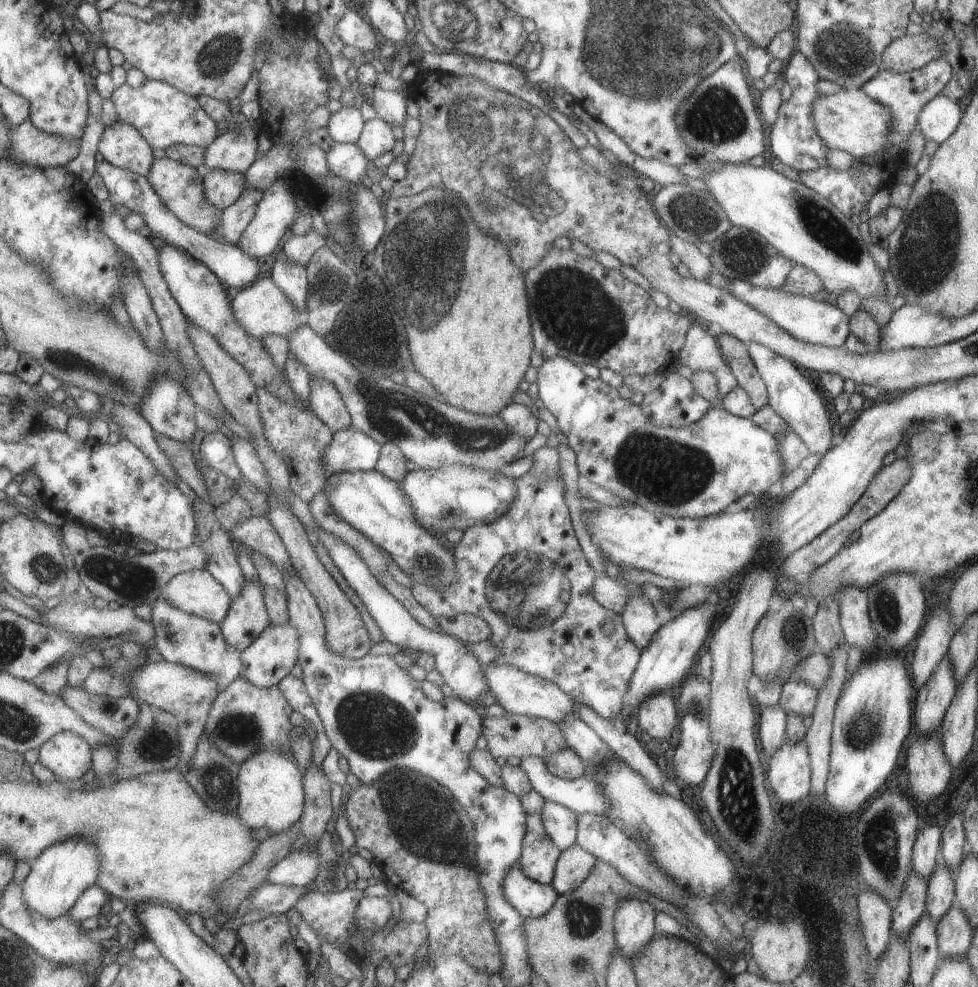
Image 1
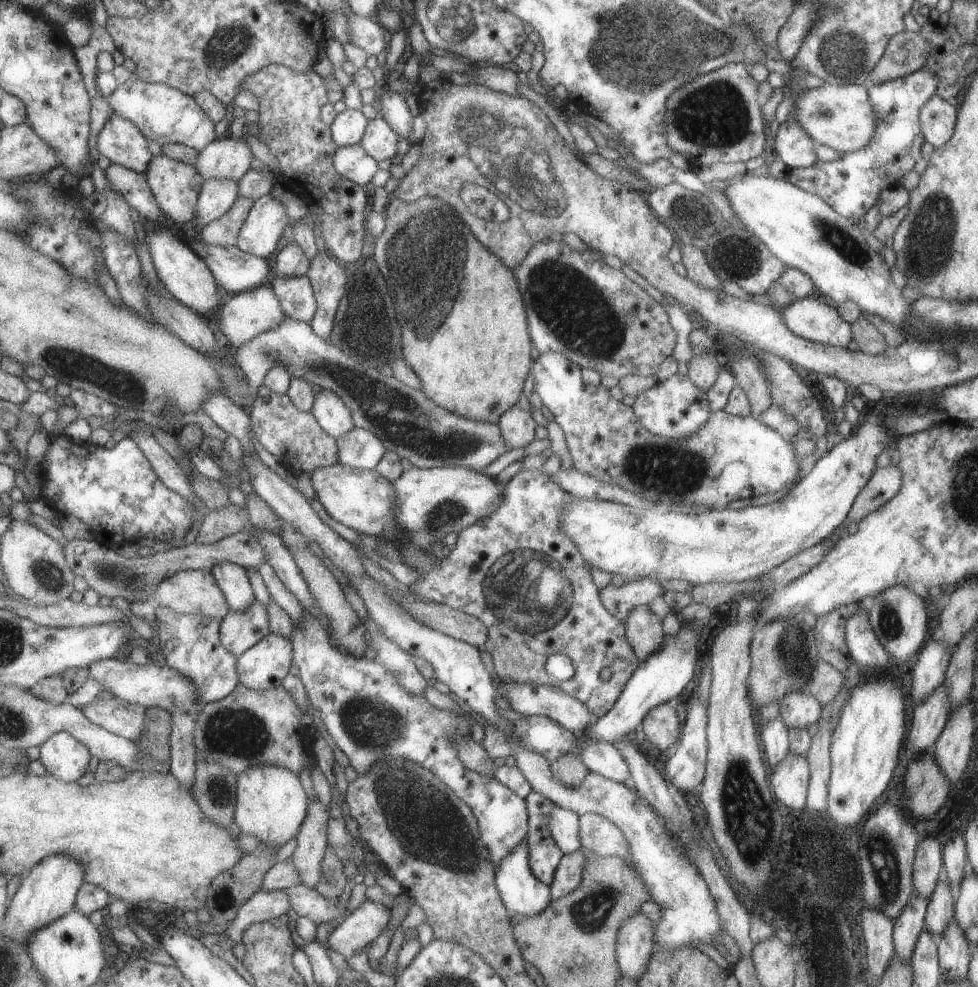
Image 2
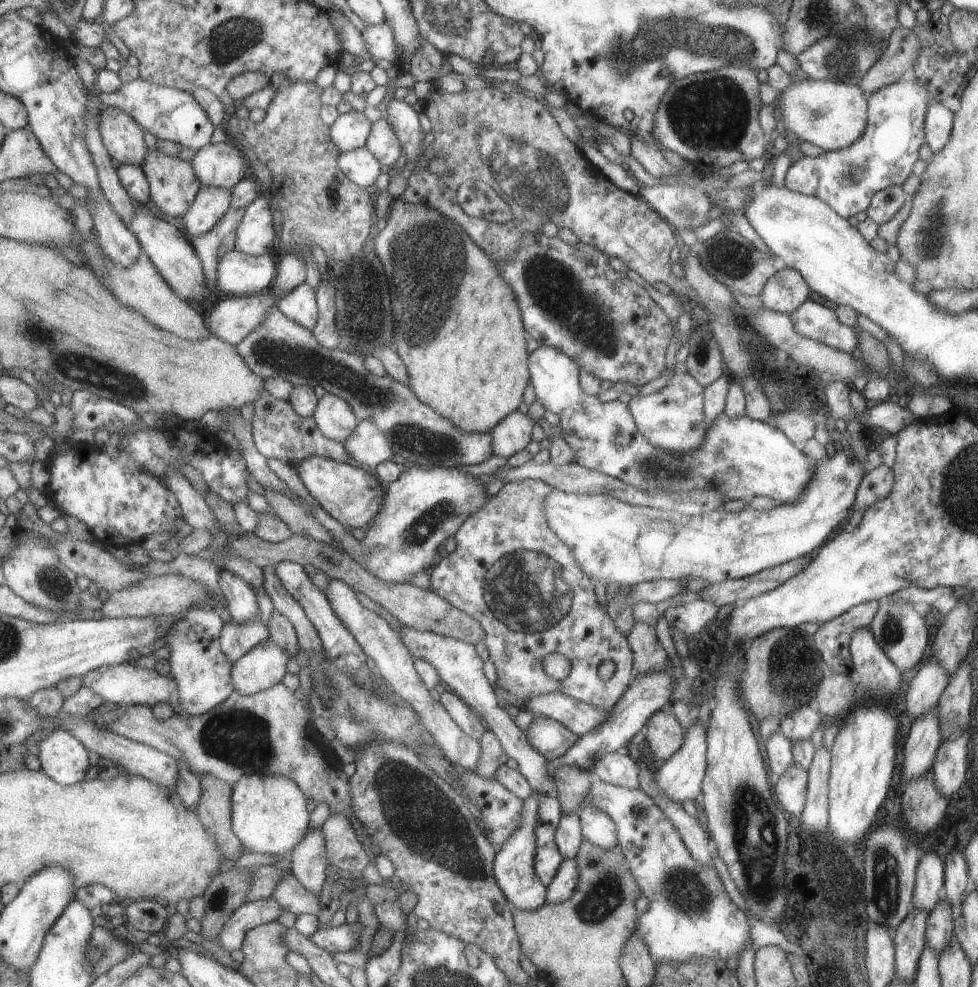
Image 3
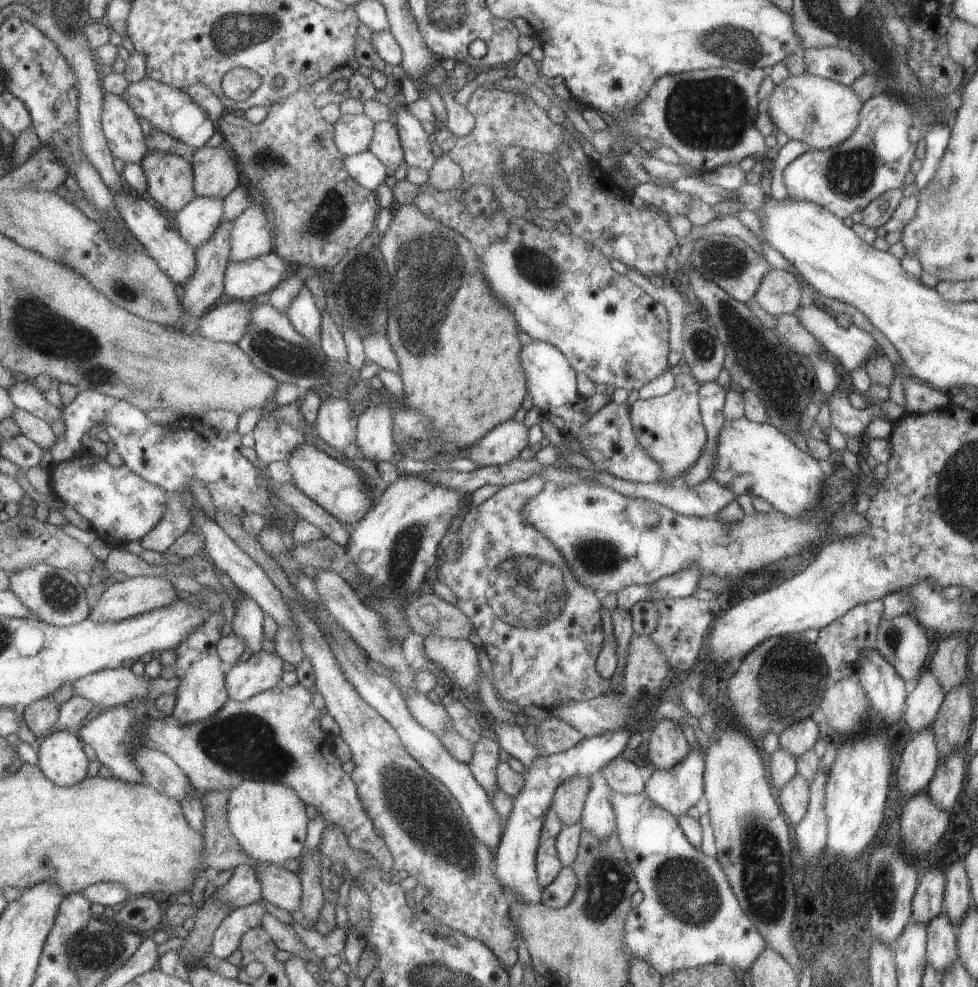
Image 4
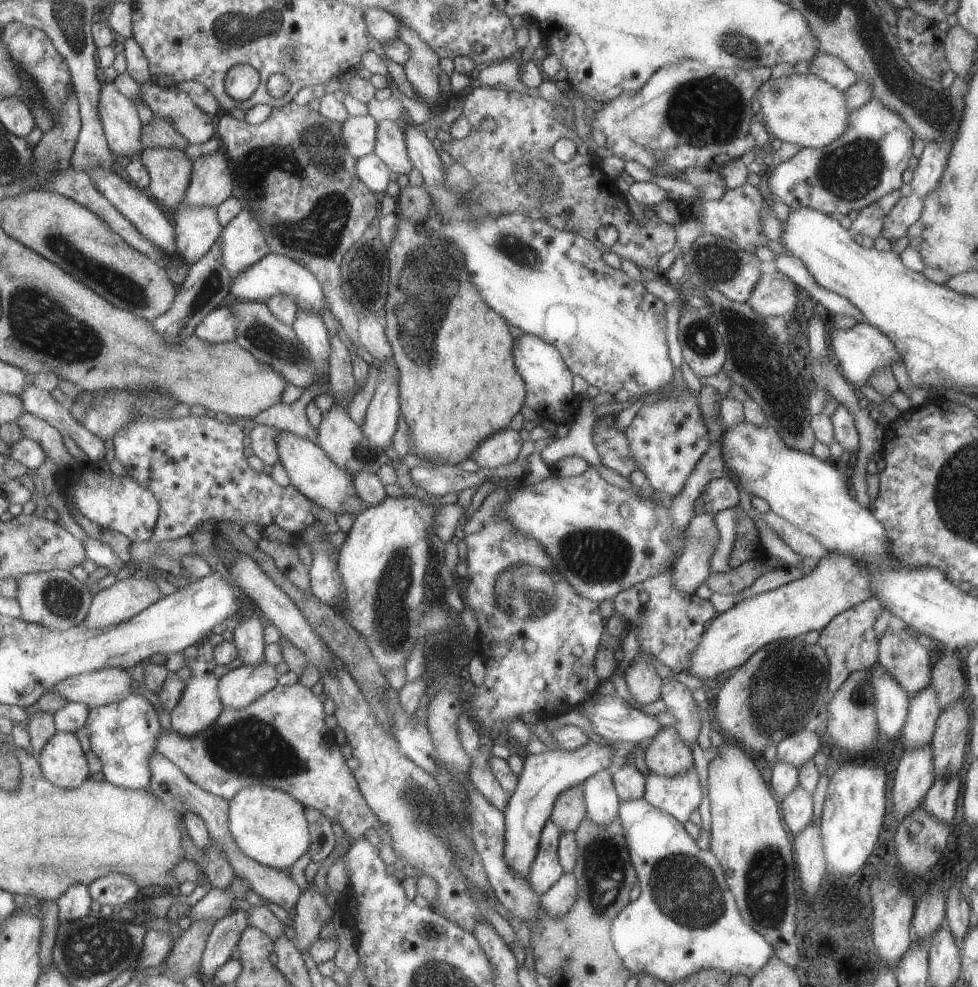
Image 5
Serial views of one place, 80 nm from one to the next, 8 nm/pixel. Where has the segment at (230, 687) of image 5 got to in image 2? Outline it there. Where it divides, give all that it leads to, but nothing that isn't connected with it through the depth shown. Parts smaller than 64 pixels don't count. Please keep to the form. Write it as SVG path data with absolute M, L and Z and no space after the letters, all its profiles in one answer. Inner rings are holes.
M271 631L260 643L238 658L240 682L255 690L281 686L293 664L292 638Z

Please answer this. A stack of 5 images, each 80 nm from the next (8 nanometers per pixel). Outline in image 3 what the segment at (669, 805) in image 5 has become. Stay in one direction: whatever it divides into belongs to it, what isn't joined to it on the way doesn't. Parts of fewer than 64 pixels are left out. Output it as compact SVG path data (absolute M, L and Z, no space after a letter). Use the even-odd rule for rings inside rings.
M693 720L693 724L684 731L681 746L663 761L654 774L657 786L671 799L680 804L680 800L701 798L701 783L706 769L706 730L707 722Z

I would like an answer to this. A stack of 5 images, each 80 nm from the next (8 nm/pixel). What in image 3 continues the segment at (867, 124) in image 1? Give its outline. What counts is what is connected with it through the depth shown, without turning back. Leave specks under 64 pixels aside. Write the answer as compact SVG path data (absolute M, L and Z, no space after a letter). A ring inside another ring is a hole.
M809 79L787 85L777 95L777 118L782 118L787 132L799 141L807 141L825 151L847 148L862 135L866 125L867 95L859 85Z

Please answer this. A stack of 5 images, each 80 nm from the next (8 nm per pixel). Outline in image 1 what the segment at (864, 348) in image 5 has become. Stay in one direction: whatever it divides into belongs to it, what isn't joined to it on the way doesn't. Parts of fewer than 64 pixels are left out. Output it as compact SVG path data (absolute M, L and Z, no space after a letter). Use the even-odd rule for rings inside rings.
M727 279L726 291L731 296L757 309L779 328L785 329L793 338L824 347L843 347L843 342L850 333L848 316L845 316L839 307L826 302L812 300L807 295L794 295L779 288L754 287L745 280Z

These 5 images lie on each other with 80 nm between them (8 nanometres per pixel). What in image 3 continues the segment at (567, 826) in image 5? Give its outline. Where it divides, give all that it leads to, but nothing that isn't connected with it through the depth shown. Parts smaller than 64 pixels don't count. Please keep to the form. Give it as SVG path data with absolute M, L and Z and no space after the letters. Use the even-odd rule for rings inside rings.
M561 765L554 770L554 790L562 813L577 812L578 802L590 785L589 773L589 769L573 765Z

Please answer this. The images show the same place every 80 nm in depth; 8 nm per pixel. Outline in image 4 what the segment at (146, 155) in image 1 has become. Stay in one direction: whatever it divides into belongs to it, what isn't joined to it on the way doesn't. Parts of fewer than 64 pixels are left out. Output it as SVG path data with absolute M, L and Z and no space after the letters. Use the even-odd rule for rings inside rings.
M106 92L102 116L104 131L116 158L140 163L149 152L148 138L138 114L121 95Z

